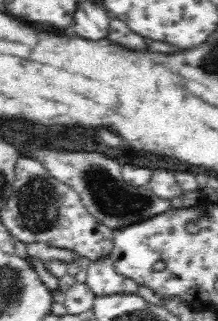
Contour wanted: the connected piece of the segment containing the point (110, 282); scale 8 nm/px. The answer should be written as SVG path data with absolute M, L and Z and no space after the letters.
M112 250L107 256L89 263L85 283L97 297L120 291L130 291L135 294L140 286L132 278L127 278L114 269Z

